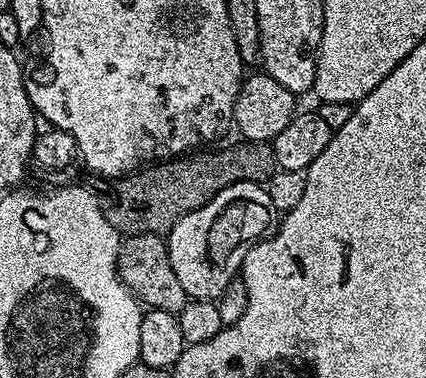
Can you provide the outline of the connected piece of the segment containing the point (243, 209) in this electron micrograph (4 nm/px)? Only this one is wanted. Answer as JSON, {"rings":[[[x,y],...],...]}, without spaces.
{"rings":[[[258,181],[233,183],[233,187],[225,187],[225,191],[209,199],[209,203],[205,203],[197,211],[184,213],[182,219],[176,221],[171,228],[171,232],[166,234],[165,240],[173,275],[177,275],[181,287],[185,287],[188,298],[218,302],[225,287],[229,287],[229,283],[240,276],[247,252],[276,228],[275,201],[263,188]]]}

